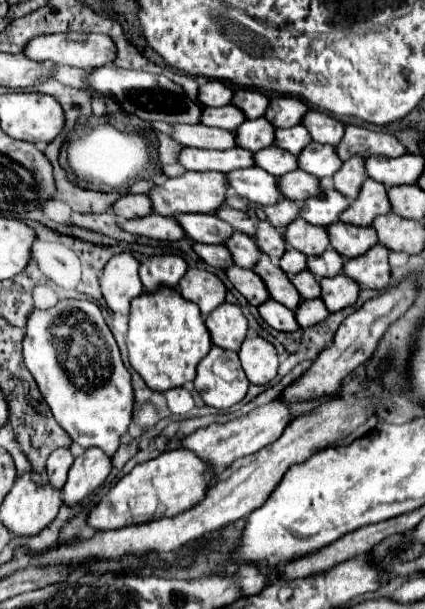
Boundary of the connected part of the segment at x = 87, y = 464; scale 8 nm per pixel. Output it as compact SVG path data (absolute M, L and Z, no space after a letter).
M86 449L80 457L76 457L68 471L66 485L62 487L62 503L66 507L76 507L106 481L110 467L110 457L106 457L100 449Z

